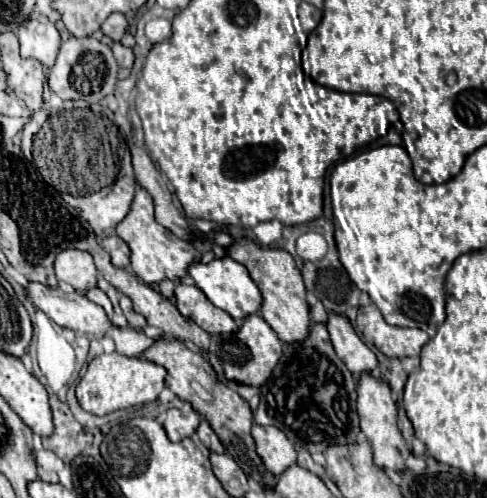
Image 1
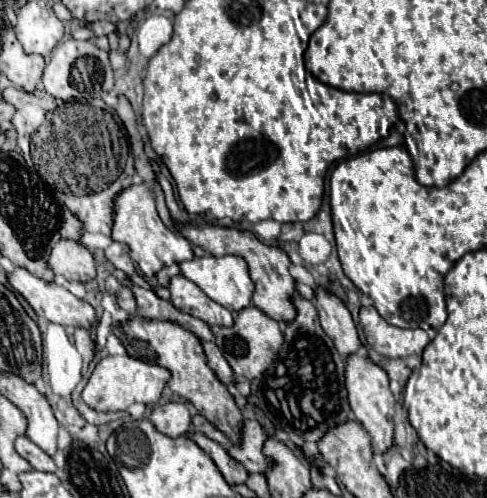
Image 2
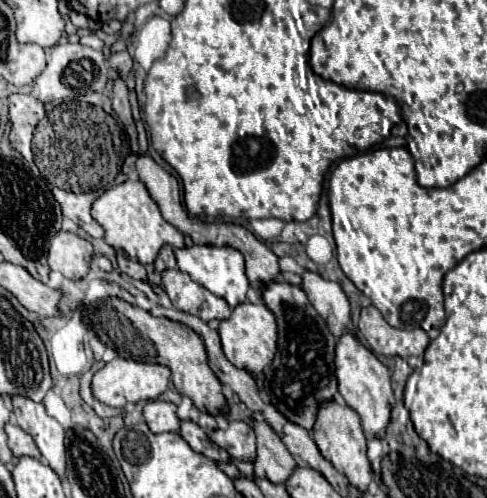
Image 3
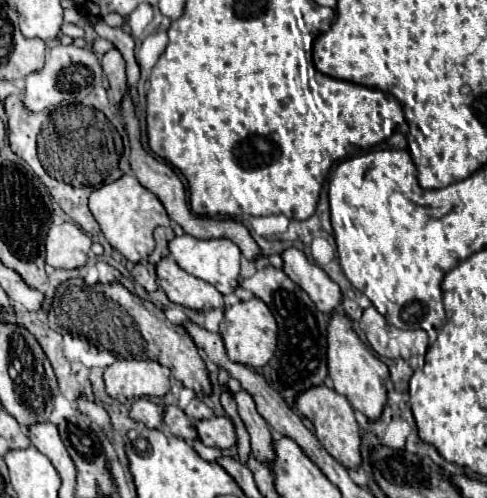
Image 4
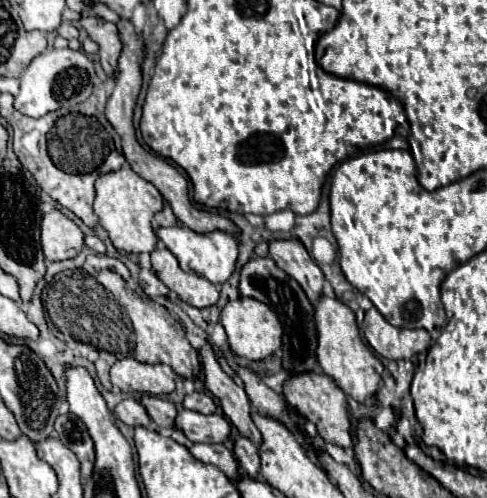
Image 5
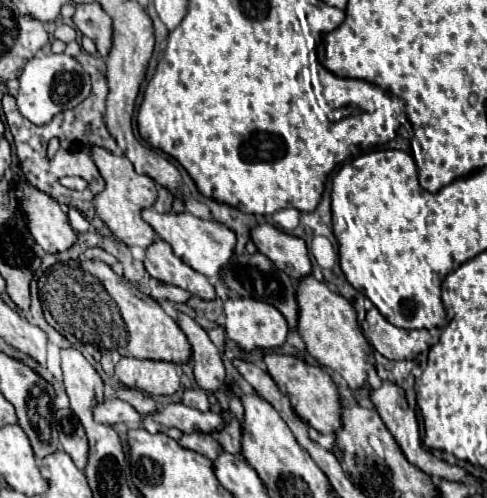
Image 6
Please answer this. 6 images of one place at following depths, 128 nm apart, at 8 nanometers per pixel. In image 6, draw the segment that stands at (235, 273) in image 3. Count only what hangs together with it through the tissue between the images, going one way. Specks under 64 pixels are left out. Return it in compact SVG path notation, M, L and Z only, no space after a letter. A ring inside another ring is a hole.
M154 208L150 210L144 210L142 212L142 218L154 228L154 232L172 246L174 254L184 262L188 264L190 268L194 268L196 272L204 274L204 276L216 276L222 266L230 260L232 252L234 252L234 246L236 246L236 234L232 230L228 230L224 224L220 222L208 222L208 220L202 220L202 218L196 218L188 212L182 212L182 214L158 214Z

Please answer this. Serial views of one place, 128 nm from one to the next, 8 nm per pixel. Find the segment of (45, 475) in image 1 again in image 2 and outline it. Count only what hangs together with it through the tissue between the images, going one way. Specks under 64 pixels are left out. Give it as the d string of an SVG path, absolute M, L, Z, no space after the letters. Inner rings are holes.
M20 436L16 440L16 452L26 458L34 470L40 470L40 472L56 472L56 464L54 460L42 450L38 448L36 444L32 444L32 440L28 440L26 436Z

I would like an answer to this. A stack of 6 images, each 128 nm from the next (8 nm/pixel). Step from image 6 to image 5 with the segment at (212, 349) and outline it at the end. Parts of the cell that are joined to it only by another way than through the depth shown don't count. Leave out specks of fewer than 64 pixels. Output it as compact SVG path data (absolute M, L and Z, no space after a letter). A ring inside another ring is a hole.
M206 342L200 350L202 368L204 368L204 382L206 388L220 400L226 418L238 428L242 436L248 436L256 446L262 444L262 436L252 422L252 406L242 386L236 386L234 380L222 372L220 364L216 362L212 344Z

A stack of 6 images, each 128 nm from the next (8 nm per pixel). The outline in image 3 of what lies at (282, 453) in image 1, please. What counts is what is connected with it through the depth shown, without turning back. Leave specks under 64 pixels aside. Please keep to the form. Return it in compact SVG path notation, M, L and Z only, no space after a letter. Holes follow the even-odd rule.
M230 422L226 430L212 432L212 442L224 448L234 460L256 460L256 434L254 428L246 422Z

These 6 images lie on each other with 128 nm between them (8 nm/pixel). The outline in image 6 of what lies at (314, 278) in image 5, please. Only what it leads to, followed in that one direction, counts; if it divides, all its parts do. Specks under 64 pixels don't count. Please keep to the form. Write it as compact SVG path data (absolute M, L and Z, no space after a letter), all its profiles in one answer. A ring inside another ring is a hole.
M262 224L252 230L252 242L258 246L258 252L268 256L274 266L292 280L298 282L312 274L312 262L302 238L290 236L270 224Z

